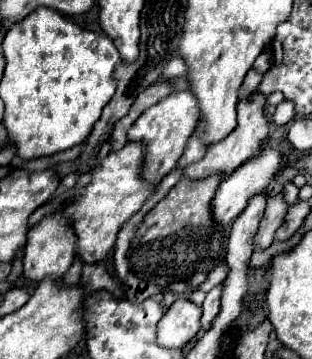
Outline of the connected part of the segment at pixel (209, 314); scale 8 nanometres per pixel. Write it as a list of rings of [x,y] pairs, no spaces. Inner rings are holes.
[[[217,285],[217,287],[213,287],[213,289],[207,293],[205,301],[203,301],[201,327],[203,327],[203,329],[207,329],[207,327],[209,327],[209,323],[215,319],[215,315],[217,315],[217,313],[219,313],[219,285]]]

